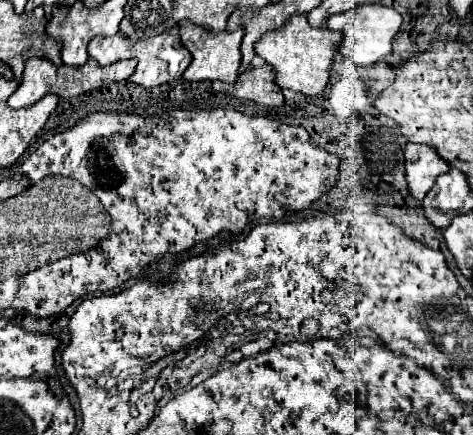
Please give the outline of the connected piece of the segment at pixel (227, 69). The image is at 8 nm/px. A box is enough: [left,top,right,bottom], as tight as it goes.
[180,22,244,84]

